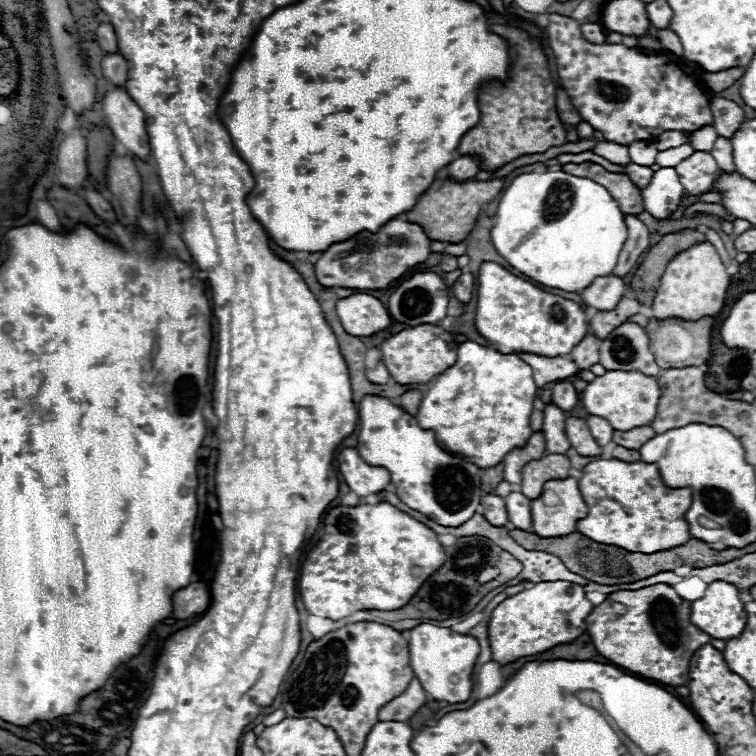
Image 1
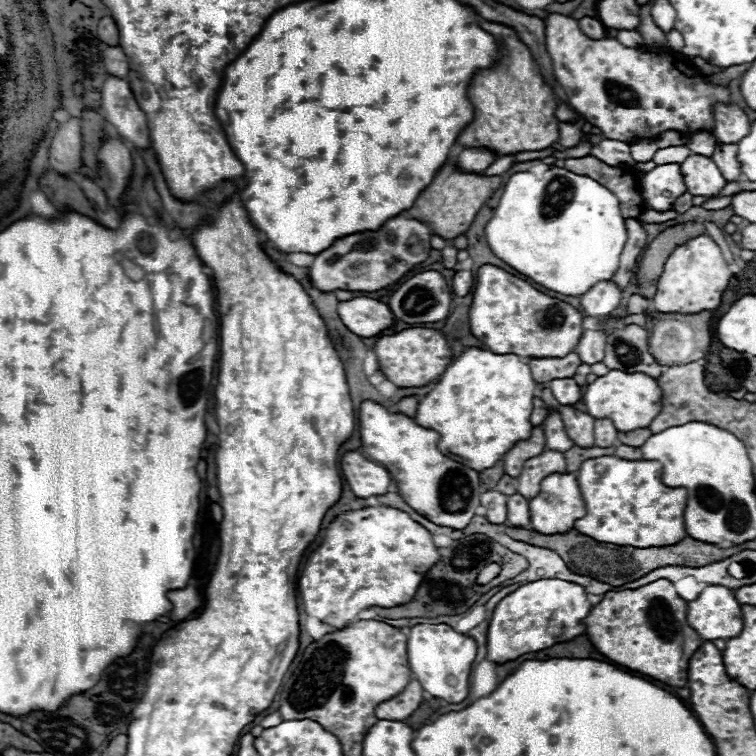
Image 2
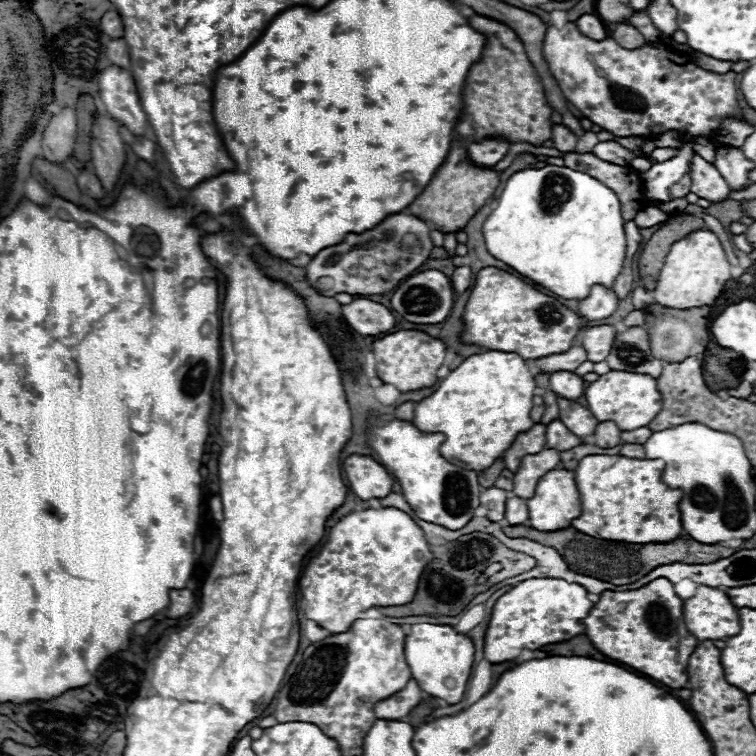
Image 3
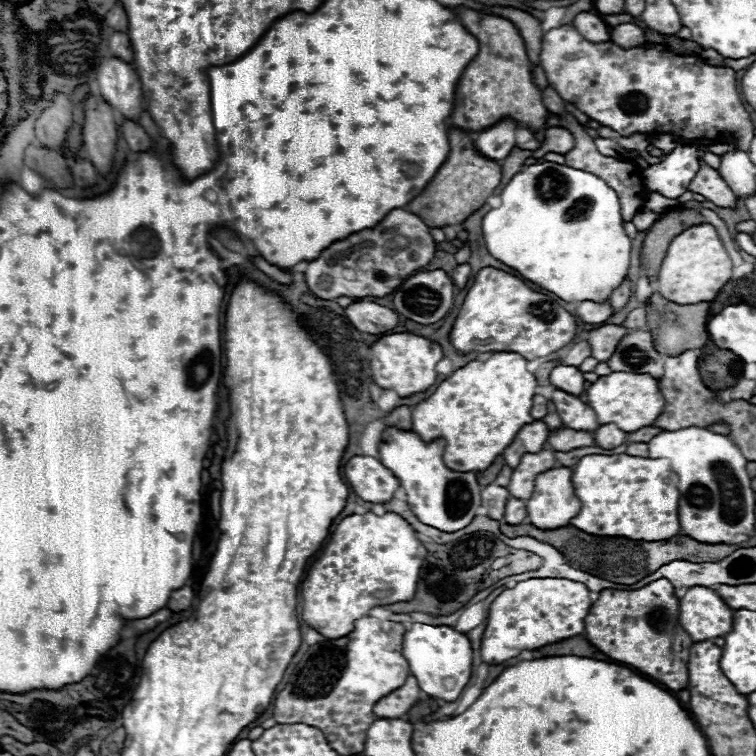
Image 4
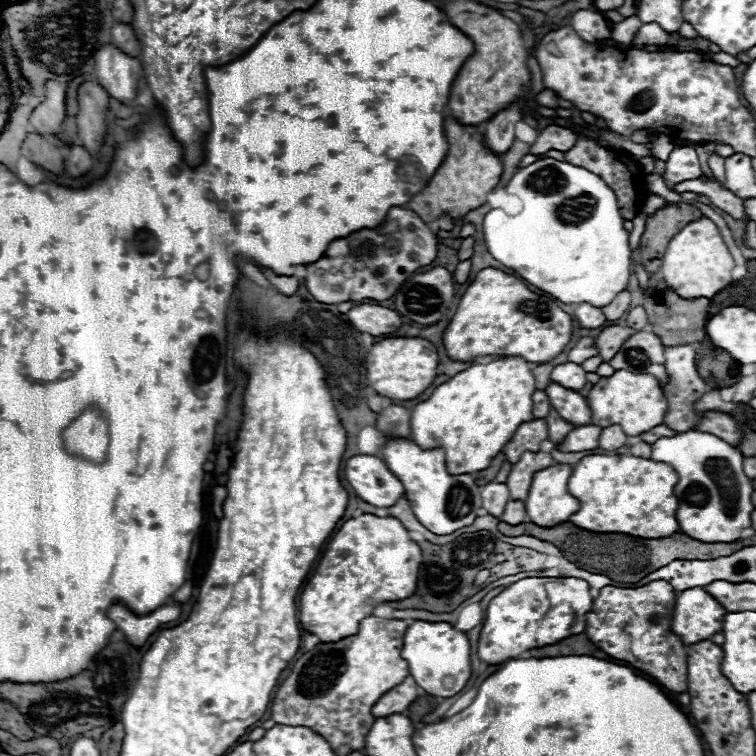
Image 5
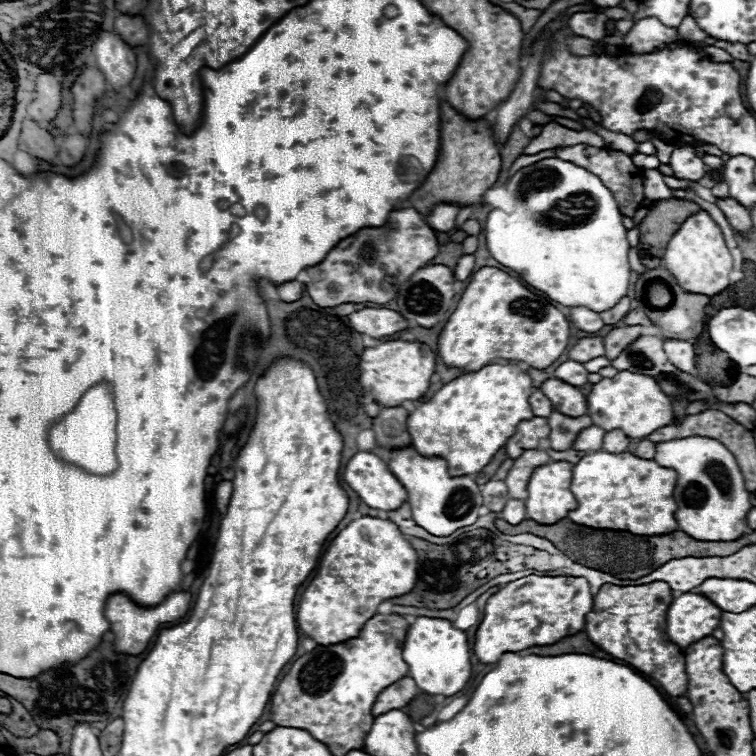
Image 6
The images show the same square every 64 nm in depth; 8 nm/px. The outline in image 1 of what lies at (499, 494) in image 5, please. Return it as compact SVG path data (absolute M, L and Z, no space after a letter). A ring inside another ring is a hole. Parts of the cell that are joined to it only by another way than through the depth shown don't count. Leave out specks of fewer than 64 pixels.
M486 494L480 498L482 506L484 506L484 518L492 524L492 526L504 526L506 520L508 520L508 514L506 514L506 506L504 506L504 500L500 496L494 496L494 494Z

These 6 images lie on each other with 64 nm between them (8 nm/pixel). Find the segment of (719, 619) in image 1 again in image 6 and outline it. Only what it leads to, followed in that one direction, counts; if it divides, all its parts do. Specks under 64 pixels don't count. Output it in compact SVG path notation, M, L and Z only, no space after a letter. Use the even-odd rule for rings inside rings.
M684 592L672 600L666 612L666 634L676 646L686 648L710 636L720 624L720 614L722 610L706 596Z

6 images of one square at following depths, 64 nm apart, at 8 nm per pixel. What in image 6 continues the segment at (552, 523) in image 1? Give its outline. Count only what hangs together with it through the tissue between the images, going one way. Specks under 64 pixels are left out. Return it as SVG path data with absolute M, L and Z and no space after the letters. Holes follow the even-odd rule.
M552 462L538 466L528 480L528 498L526 514L534 522L558 522L566 518L568 510L578 506L574 494L570 492L570 478L572 478L570 462Z

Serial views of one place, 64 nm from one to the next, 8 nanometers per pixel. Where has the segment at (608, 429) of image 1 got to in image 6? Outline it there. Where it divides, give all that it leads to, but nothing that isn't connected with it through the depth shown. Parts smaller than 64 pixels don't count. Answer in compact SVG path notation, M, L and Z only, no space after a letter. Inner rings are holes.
M610 430L604 434L604 444L602 450L612 452L612 454L622 454L630 446L630 438L622 430Z

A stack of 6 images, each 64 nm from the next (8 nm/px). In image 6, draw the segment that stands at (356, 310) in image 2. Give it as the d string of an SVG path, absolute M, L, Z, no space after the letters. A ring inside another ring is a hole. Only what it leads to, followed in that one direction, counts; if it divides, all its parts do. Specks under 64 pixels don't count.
M362 308L348 318L356 332L368 334L372 338L392 336L408 328L408 320L400 312L388 308Z

